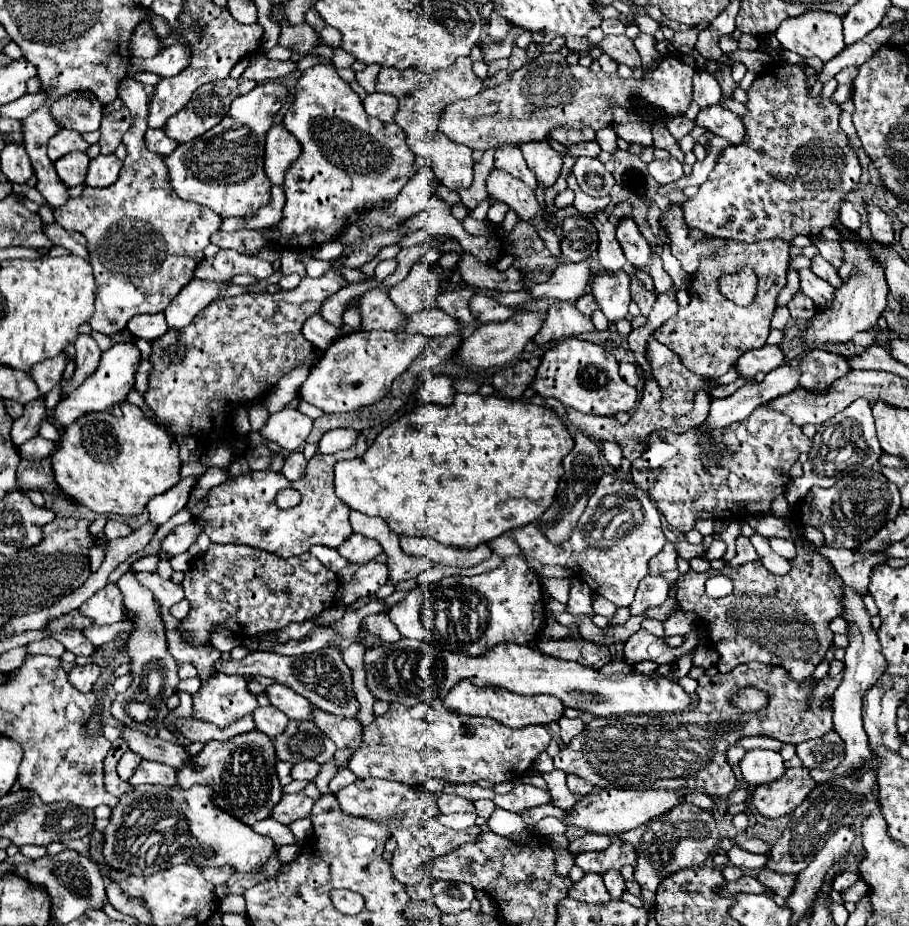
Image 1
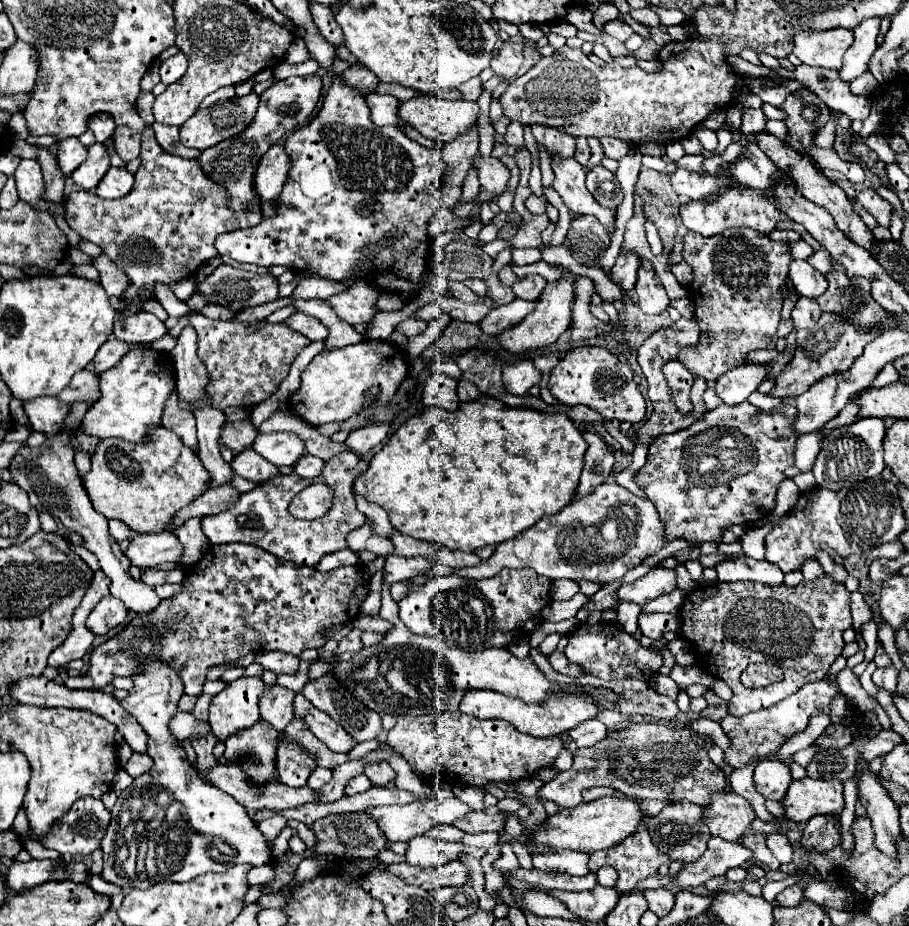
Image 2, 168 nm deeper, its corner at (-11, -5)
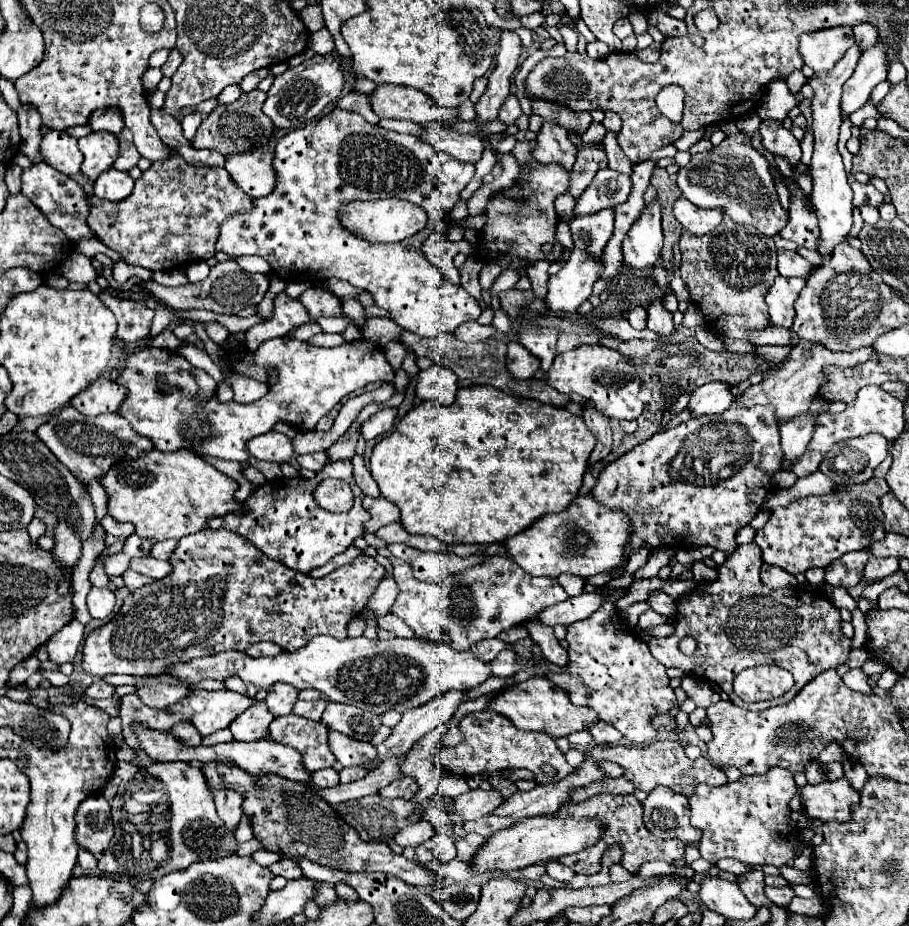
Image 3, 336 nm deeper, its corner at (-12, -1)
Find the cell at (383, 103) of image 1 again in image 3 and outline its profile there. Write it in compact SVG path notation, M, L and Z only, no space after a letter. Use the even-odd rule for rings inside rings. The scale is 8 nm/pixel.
M350 92L346 96L342 96L338 102L336 102L336 108L340 110L348 110L348 112L358 112L360 116L364 116L366 122L370 124L378 124L378 116L372 112L370 108L370 100L366 94L356 94L356 92Z

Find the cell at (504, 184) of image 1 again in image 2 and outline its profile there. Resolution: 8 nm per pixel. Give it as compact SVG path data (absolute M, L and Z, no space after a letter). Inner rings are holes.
M475 156L473 166L479 170L479 182L487 192L491 192L495 198L507 192L511 170L501 160L493 156Z

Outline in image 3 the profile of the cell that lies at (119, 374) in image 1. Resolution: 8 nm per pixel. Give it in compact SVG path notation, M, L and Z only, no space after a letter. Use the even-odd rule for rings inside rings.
M288 336L270 338L256 350L248 350L244 344L232 346L226 350L226 358L230 362L256 364L266 372L274 370L278 380L274 384L268 384L266 396L262 396L258 402L220 402L214 394L210 396L210 400L202 400L202 404L198 404L198 400L194 400L194 396L198 394L198 384L194 384L194 376L190 376L192 364L172 350L144 348L142 352L128 358L126 368L118 378L118 384L128 388L128 398L118 414L124 416L138 434L150 438L158 450L174 452L186 448L198 456L246 462L246 442L254 436L270 432L274 424L286 422L302 432L314 430L318 420L326 416L334 408L334 404L338 404L350 392L364 388L370 382L394 380L394 370L386 362L382 348L366 340L334 348L320 348ZM158 376L164 376L174 388L170 392L162 392L156 384Z

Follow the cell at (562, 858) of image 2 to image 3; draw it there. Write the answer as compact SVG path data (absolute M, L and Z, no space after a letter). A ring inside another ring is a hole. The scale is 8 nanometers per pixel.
M552 860L552 862L546 862L546 870L548 870L548 876L560 880L560 882L570 882L574 878L574 870L570 870L568 866L560 864L558 860Z

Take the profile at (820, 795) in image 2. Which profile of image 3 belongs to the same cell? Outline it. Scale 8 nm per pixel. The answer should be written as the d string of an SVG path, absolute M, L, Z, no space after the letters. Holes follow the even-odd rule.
M846 778L834 782L822 782L816 786L806 784L802 788L802 806L810 818L822 822L846 822L852 816L852 806L858 804L860 792L850 786Z

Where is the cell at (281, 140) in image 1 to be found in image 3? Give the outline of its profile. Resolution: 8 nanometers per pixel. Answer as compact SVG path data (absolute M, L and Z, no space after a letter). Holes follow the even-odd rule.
M254 150L246 154L226 156L226 172L248 196L260 198L274 190L276 172L272 168L270 150Z

